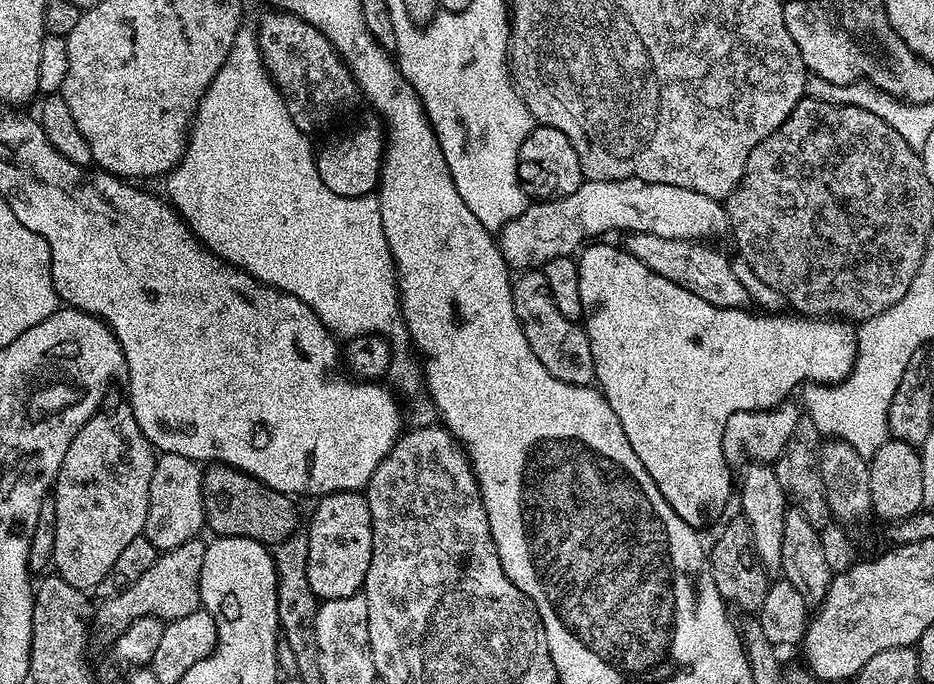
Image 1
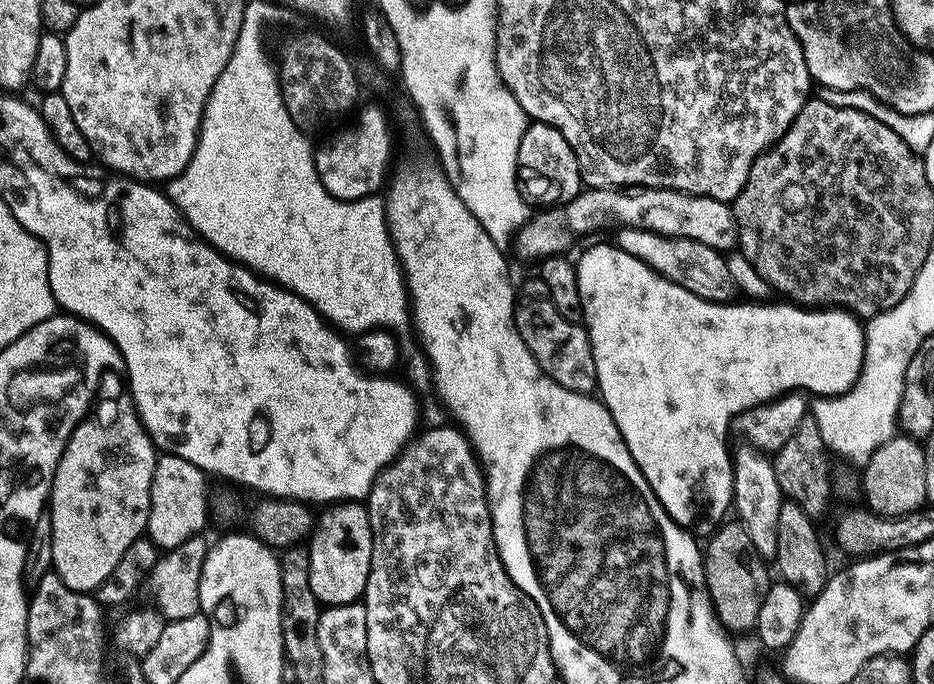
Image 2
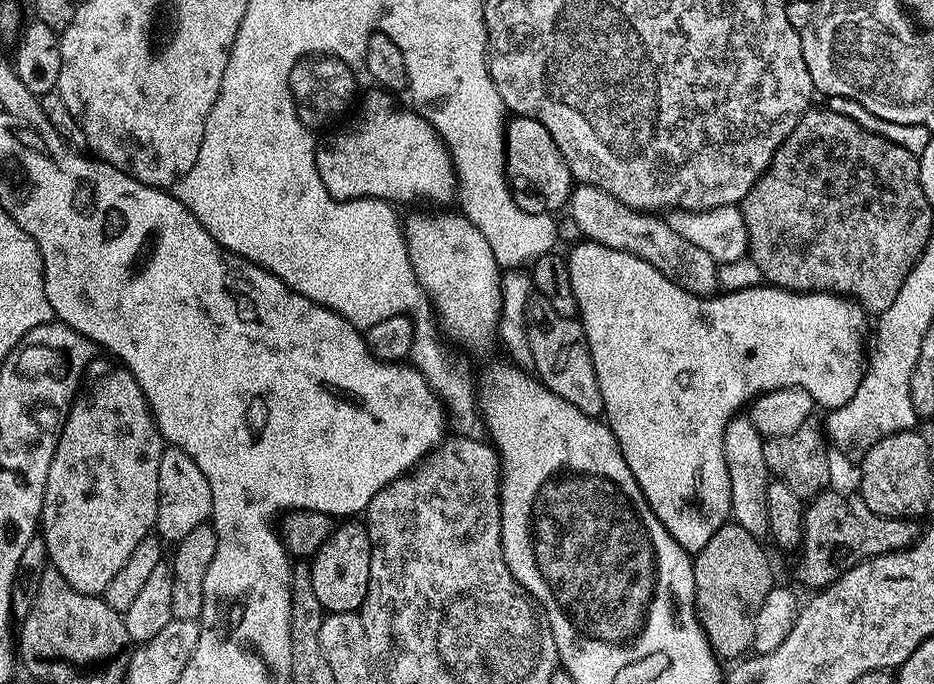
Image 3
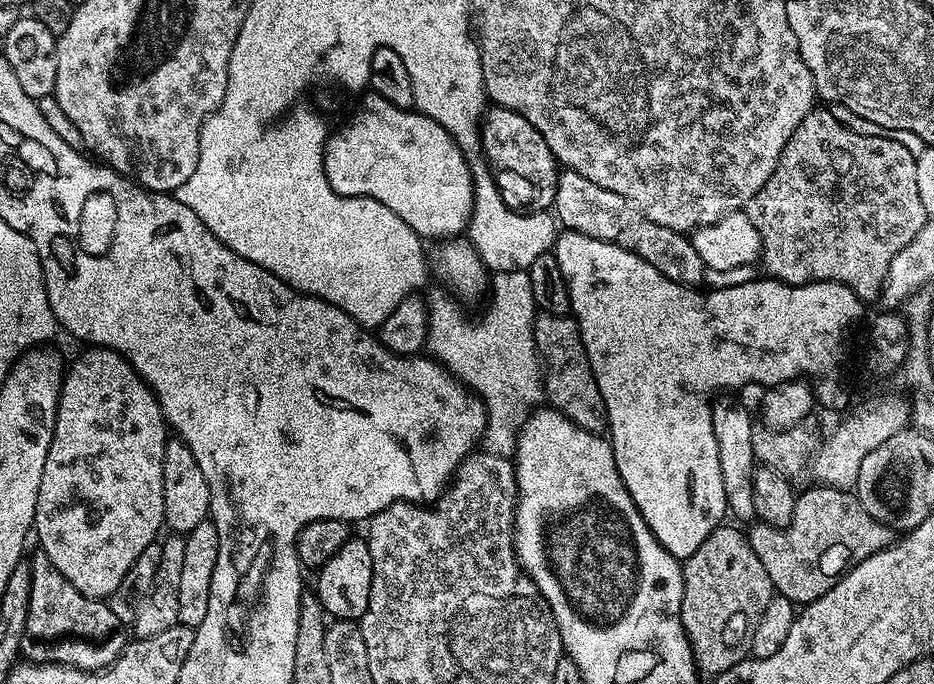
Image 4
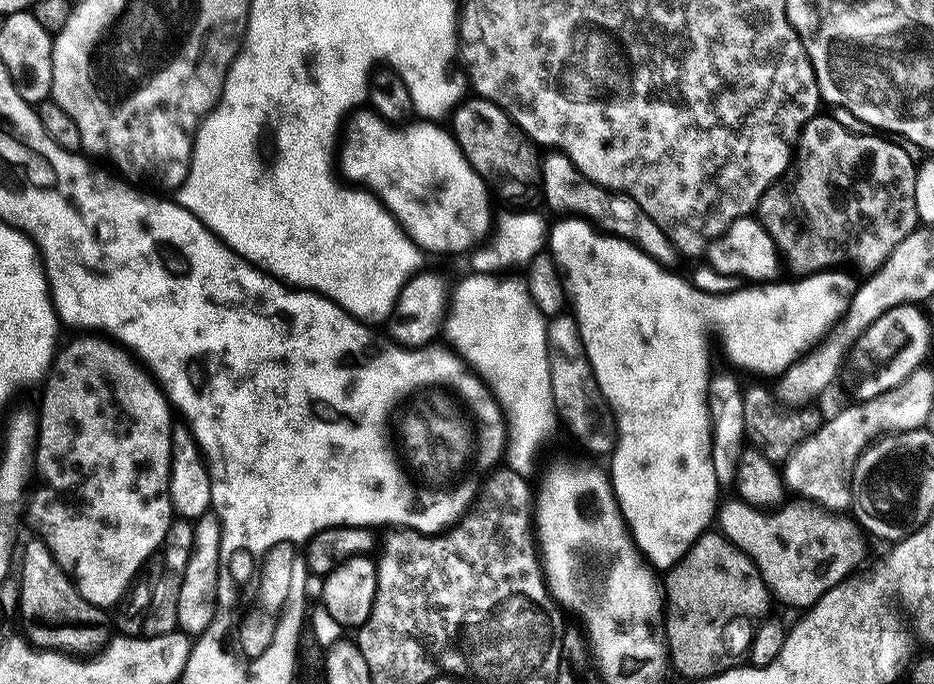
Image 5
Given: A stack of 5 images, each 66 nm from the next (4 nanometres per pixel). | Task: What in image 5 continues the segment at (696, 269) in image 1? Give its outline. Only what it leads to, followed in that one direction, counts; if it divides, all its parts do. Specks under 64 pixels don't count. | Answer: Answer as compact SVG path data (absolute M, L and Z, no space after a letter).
M549 151L540 162L540 186L542 197L553 208L568 218L583 218L599 231L617 236L619 240L628 240L636 248L641 248L652 260L665 266L672 266L678 260L676 247L670 242L670 238L656 223L650 219L638 206L638 202L631 200L623 192L611 192L609 188L598 186L586 178L560 152Z

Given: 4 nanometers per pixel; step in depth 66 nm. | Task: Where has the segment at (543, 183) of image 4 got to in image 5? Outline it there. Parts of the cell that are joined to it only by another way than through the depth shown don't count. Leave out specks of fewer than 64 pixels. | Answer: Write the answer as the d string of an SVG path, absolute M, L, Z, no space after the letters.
M468 98L457 107L450 118L450 131L470 166L484 179L493 193L504 200L528 200L541 191L540 162L536 156L537 145L533 144L512 119L489 100Z

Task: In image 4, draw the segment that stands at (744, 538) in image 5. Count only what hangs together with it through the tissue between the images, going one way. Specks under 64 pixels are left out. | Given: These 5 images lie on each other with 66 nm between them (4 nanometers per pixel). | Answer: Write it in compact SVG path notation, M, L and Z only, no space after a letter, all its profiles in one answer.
M815 487L797 495L794 518L785 528L756 522L746 532L754 554L770 574L773 589L797 606L822 598L851 568L894 542L894 529L870 518L851 491Z

